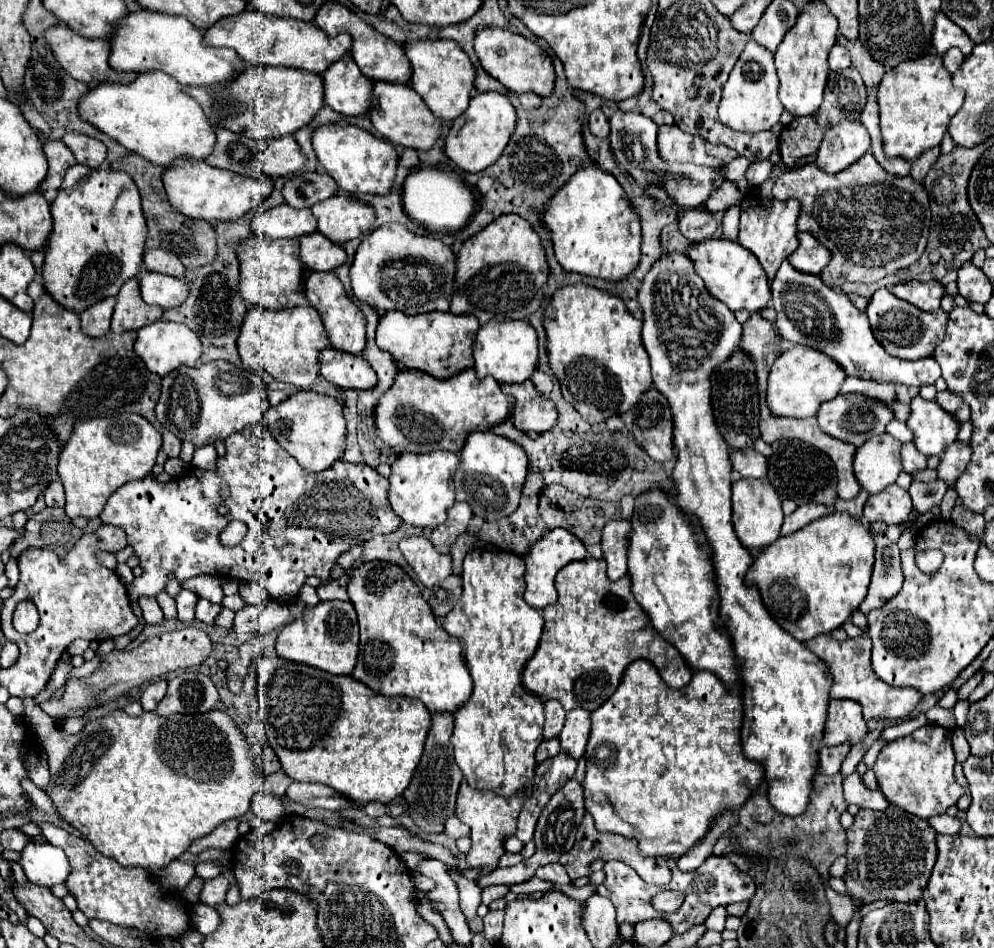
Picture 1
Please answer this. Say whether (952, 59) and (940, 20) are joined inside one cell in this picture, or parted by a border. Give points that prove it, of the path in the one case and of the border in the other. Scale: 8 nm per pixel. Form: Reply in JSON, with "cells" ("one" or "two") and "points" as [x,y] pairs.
{"cells":"two","points":[[943,56],[951,47],[958,47],[966,56]]}

